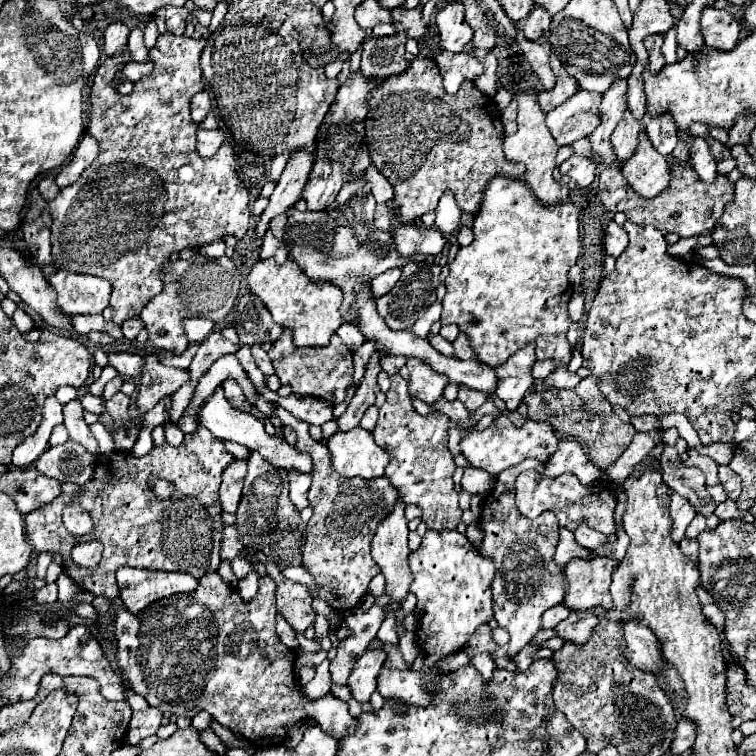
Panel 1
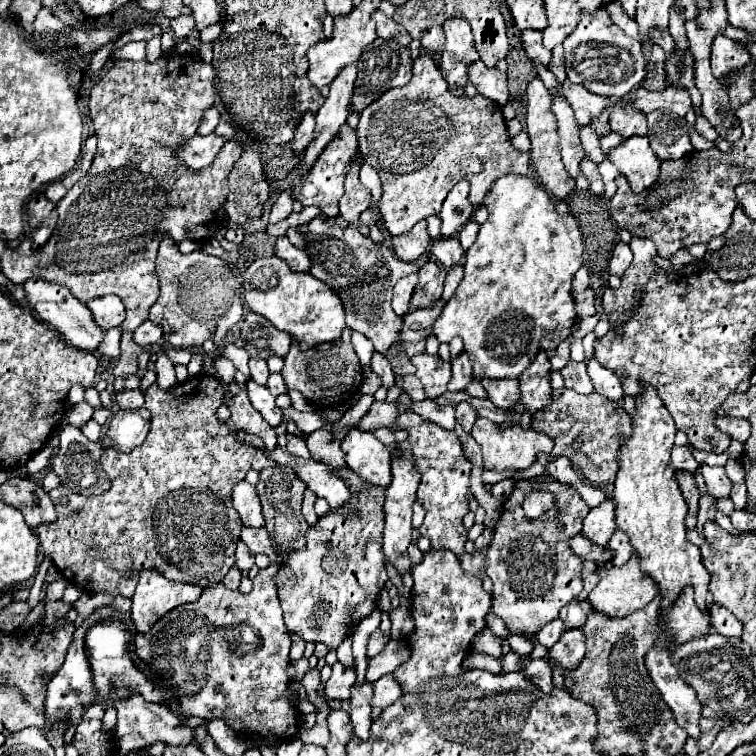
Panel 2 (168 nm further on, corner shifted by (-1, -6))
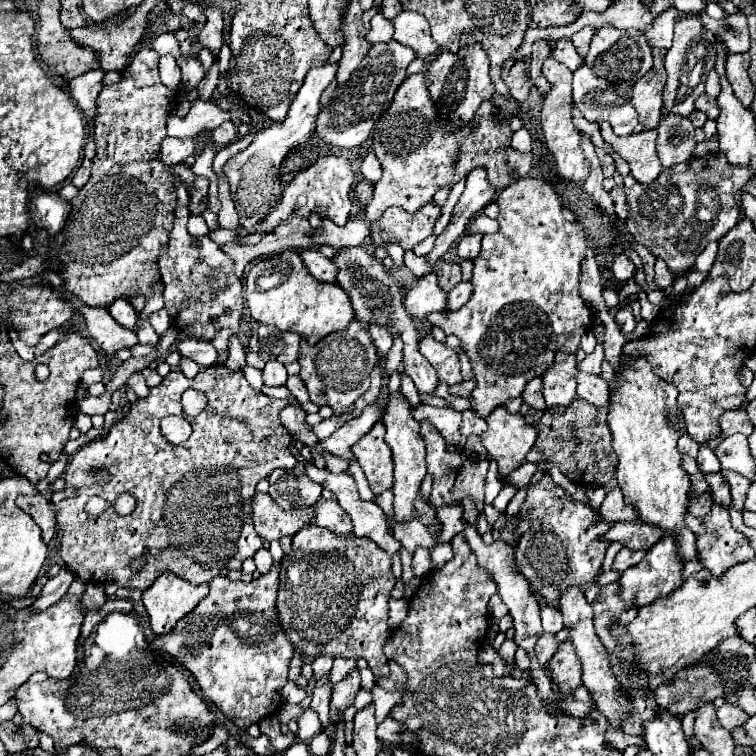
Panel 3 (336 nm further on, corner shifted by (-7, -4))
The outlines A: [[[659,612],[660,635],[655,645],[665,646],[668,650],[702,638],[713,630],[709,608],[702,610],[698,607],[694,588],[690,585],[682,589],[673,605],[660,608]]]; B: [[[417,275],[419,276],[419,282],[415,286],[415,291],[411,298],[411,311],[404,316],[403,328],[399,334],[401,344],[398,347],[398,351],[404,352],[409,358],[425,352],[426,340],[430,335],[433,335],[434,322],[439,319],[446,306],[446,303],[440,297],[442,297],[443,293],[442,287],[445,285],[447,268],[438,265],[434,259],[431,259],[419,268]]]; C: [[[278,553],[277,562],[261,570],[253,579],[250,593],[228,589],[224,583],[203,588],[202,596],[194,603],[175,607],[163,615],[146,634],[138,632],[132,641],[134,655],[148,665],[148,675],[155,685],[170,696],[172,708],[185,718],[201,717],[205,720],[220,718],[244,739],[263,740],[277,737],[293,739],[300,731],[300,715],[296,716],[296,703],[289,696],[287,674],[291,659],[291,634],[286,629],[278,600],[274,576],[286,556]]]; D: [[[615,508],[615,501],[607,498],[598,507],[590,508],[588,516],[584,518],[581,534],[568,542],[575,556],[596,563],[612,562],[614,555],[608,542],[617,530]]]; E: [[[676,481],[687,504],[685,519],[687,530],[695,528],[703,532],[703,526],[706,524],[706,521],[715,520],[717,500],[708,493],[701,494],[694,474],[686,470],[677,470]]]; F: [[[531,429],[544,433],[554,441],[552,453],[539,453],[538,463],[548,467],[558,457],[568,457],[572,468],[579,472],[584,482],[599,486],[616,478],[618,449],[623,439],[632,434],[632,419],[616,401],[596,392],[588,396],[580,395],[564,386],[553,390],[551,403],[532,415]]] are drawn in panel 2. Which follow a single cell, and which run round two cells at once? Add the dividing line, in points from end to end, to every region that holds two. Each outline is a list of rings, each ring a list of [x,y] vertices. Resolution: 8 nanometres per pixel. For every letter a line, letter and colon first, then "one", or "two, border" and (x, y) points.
A: one
B: two, border (441, 298), (424, 307), (411, 309)
C: one
D: two, border (581, 534), (598, 545), (607, 546)
E: two, border (700, 493), (697, 511), (695, 528)
F: one

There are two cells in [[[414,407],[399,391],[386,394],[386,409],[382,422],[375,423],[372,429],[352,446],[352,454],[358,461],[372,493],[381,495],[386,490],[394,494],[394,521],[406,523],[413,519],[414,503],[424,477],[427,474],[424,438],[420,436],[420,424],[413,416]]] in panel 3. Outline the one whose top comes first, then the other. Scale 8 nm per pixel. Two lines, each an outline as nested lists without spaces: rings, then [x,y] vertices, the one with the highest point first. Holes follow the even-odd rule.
[[[400,390],[386,394],[386,409],[382,422],[386,426],[385,441],[393,455],[394,483],[391,491],[394,494],[393,516],[396,523],[406,523],[409,519],[413,519],[415,499],[427,474],[425,442],[424,438],[420,436],[420,424],[414,418],[413,410],[413,405],[408,402],[407,398],[404,398]]]
[[[383,422],[373,425],[358,443],[352,446],[352,454],[358,461],[372,493],[381,495],[393,487],[393,455],[385,441],[386,426]]]

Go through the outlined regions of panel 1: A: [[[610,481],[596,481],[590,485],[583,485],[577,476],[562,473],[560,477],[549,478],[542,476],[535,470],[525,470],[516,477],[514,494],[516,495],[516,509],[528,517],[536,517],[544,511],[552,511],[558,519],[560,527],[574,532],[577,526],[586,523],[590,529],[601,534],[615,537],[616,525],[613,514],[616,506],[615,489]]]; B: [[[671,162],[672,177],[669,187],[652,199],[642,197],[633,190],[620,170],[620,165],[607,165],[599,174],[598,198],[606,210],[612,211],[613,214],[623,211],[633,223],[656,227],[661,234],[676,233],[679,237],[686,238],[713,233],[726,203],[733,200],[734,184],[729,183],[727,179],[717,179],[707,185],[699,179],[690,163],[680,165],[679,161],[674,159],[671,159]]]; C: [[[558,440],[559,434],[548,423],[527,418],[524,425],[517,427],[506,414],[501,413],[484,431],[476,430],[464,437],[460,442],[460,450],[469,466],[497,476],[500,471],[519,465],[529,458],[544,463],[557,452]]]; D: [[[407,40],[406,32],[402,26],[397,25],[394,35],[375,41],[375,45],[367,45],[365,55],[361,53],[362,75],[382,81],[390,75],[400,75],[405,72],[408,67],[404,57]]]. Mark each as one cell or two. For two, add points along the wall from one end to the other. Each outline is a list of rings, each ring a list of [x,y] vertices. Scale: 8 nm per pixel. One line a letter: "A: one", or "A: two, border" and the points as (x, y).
A: one
B: one
C: one
D: one

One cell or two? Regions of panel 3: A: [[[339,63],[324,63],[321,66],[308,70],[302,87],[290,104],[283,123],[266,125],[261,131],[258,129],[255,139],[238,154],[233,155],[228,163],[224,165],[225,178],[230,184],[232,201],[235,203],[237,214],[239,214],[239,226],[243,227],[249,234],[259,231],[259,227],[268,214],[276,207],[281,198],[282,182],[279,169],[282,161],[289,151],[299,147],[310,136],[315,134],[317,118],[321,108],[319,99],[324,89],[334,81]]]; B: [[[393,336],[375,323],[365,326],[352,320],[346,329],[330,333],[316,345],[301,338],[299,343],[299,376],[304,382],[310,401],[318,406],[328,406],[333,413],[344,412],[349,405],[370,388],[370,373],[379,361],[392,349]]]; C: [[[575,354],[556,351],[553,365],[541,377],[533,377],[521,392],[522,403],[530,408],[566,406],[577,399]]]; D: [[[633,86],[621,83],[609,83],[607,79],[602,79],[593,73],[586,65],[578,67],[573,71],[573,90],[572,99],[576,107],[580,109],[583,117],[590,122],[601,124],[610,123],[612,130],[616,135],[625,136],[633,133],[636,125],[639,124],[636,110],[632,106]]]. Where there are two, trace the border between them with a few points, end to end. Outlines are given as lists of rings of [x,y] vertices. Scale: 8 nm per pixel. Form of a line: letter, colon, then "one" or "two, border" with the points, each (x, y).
A: one
B: two, border (367, 326), (366, 328), (376, 349), (376, 354), (381, 359)
C: two, border (541, 377), (541, 395), (546, 407)
D: one

